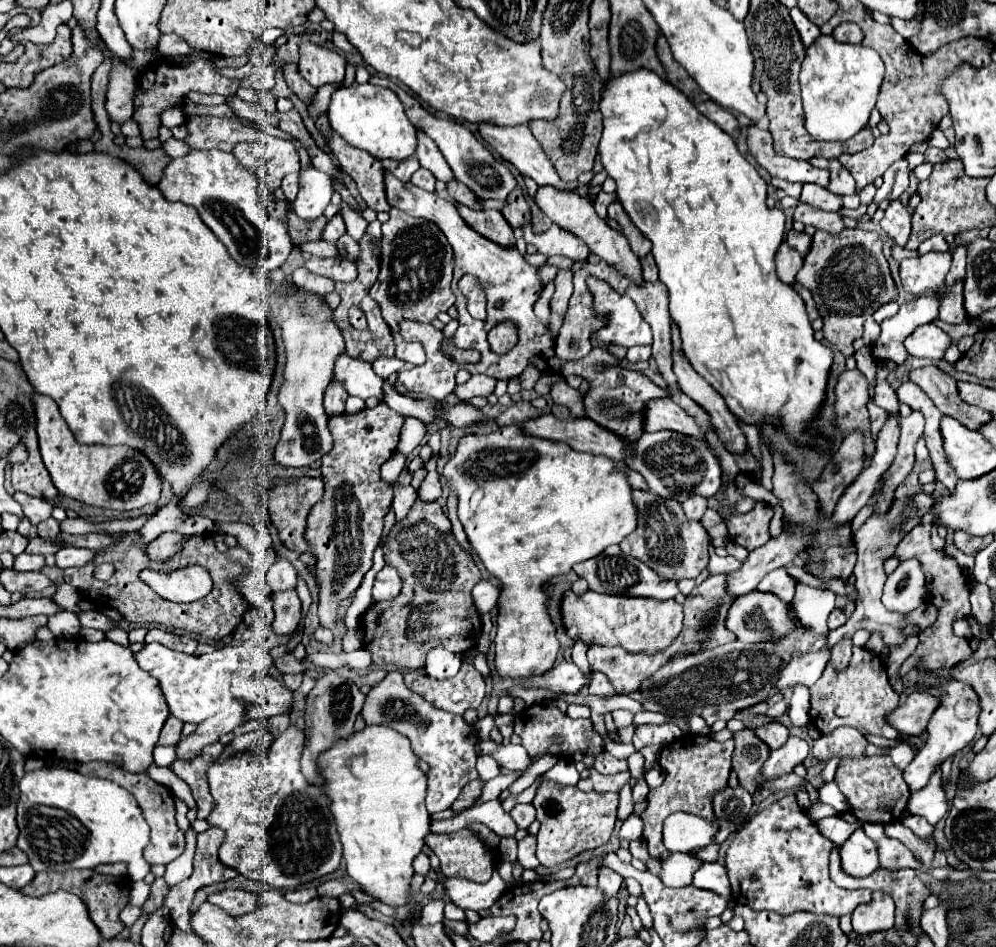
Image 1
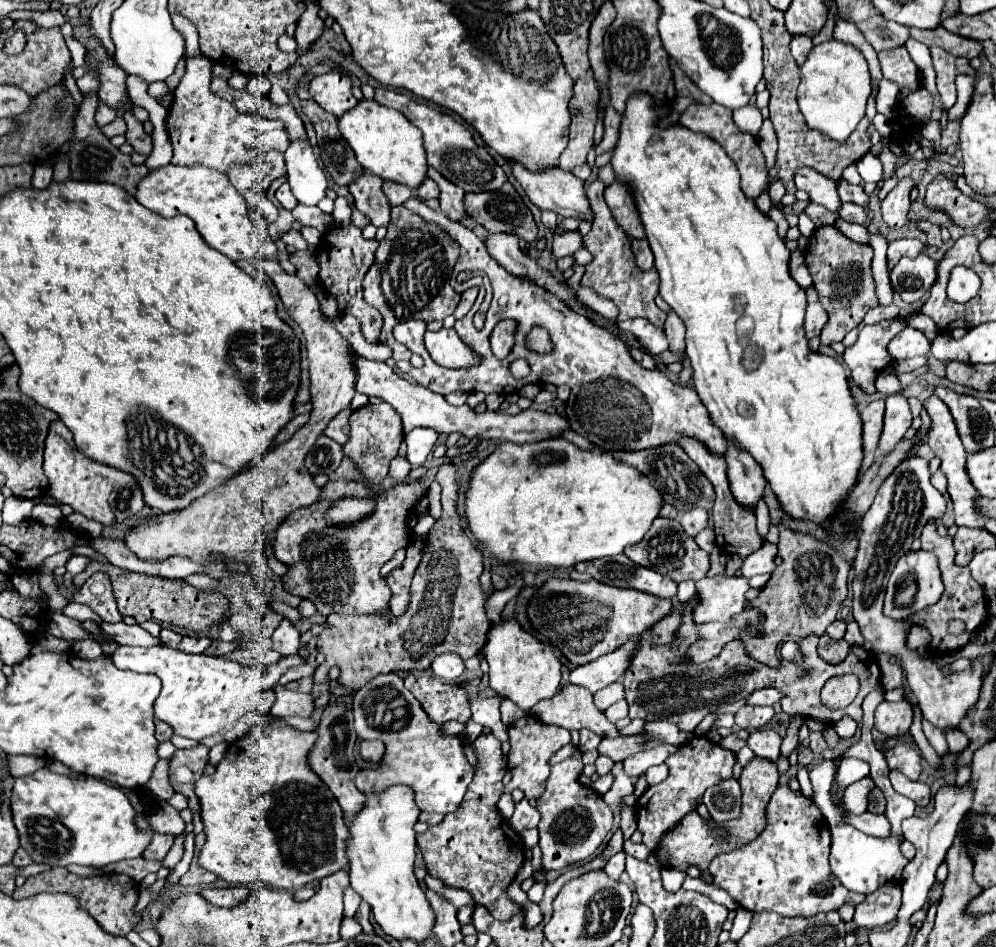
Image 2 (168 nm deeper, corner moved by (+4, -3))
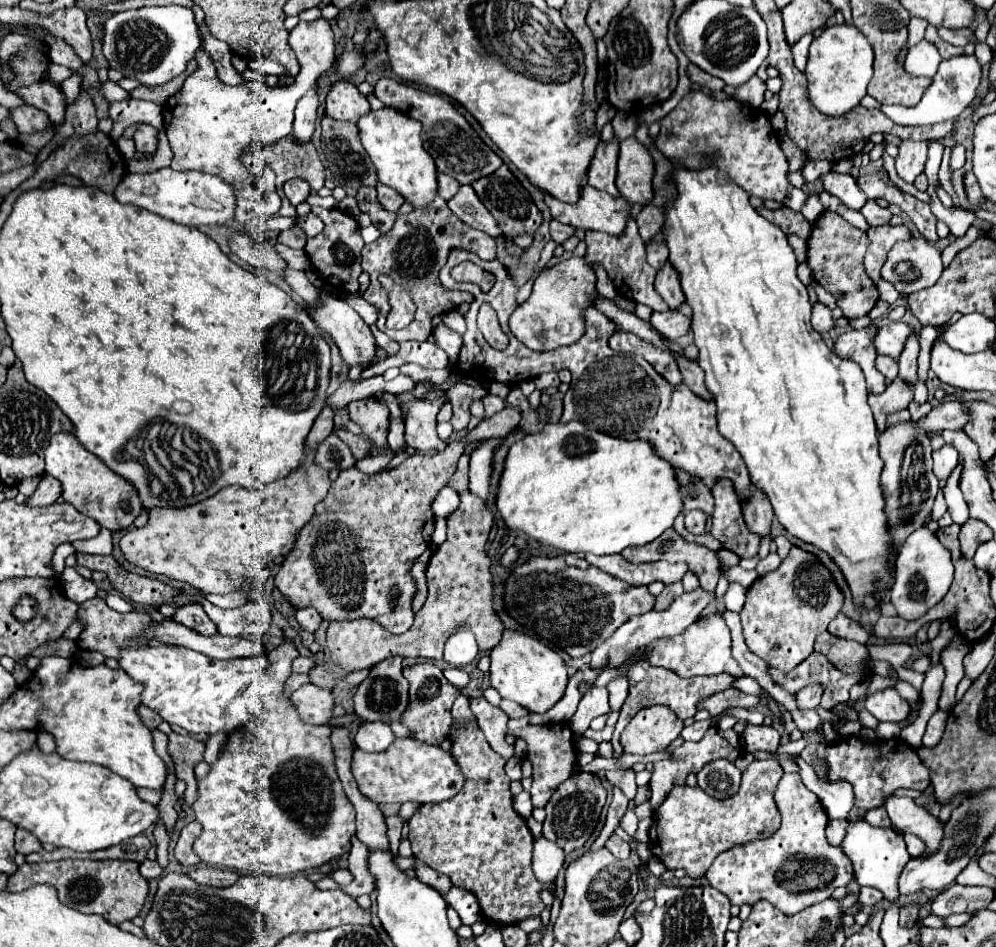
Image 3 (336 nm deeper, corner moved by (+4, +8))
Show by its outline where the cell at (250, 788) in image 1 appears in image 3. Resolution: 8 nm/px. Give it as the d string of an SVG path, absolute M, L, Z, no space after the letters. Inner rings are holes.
M281 643L269 653L269 667L259 679L265 695L263 715L249 719L247 725L229 735L219 761L211 767L209 775L199 781L197 801L191 809L195 821L201 823L201 835L193 843L193 851L207 865L281 877L319 869L351 849L349 839L355 833L355 811L337 777L331 727L305 723L291 699L283 695L285 681L291 677L291 661L297 655L293 643Z

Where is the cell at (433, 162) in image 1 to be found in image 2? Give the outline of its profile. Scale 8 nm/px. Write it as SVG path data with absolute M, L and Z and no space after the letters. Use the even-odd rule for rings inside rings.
M427 168L427 178L435 180L441 194L439 194L439 202L441 202L441 212L445 216L449 216L451 220L461 220L463 216L467 216L465 208L463 208L463 188L451 184L447 178L443 178L435 168Z

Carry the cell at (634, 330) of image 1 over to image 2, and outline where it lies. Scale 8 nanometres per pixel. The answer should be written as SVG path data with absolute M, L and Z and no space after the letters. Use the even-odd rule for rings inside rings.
M629 318L625 322L619 322L619 330L635 336L635 340L649 352L649 354L661 354L667 350L667 338L665 332L655 328L649 320L643 318Z

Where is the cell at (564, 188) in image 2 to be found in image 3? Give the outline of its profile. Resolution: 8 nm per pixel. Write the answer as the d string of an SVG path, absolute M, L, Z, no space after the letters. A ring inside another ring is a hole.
M589 185L583 187L581 191L581 199L579 203L571 205L571 203L561 203L559 199L551 197L551 195L545 195L545 203L549 205L551 209L551 215L553 219L557 219L559 223L567 223L567 225L573 225L581 231L601 231L601 233L607 233L607 235L623 235L625 233L625 227L627 227L627 219L631 217L631 203L625 201L623 197L613 197L605 191L597 191ZM625 213L627 213L627 219L625 219Z

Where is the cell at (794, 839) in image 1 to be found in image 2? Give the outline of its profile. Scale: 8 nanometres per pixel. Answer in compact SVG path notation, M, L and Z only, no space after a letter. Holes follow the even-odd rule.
M779 786L765 808L765 820L767 820L765 830L755 840L731 852L715 856L709 866L713 874L713 882L719 884L723 890L727 890L739 906L743 906L749 912L767 910L767 912L777 912L779 916L793 918L793 916L815 916L821 912L833 912L845 904L857 906L863 902L865 898L863 894L855 894L843 888L843 884L839 884L839 880L831 876L829 870L831 834L829 834L827 820L823 818L821 810L813 804L813 800L809 800L801 792L793 792L789 786Z

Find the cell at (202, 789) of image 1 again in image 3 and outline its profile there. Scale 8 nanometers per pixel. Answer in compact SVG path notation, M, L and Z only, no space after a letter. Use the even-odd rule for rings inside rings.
M169 733L167 751L175 763L177 777L187 783L187 791L185 791L187 805L193 805L193 801L197 797L197 781L193 775L193 769L203 759L203 749L205 749L205 745L189 735Z

